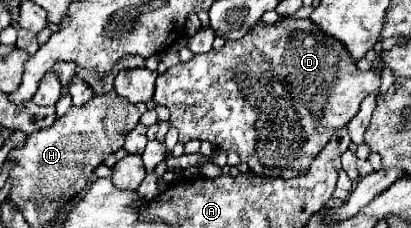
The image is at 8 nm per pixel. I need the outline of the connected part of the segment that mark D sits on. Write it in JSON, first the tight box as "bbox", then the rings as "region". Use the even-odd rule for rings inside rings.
{"bbox":[154,17,380,179],"region":[[[284,17],[274,25],[266,25],[266,23],[256,23],[256,27],[252,27],[252,31],[248,31],[242,39],[238,41],[226,41],[226,45],[220,51],[210,51],[206,55],[194,55],[188,63],[178,63],[174,67],[170,67],[164,75],[158,77],[156,81],[156,93],[154,93],[154,103],[156,105],[164,105],[170,109],[170,125],[178,129],[180,133],[180,143],[188,143],[188,141],[208,141],[212,143],[216,149],[220,151],[234,151],[240,155],[242,161],[248,163],[250,171],[258,177],[282,177],[282,179],[292,179],[296,175],[304,175],[312,163],[312,159],[316,159],[316,155],[326,147],[326,143],[332,137],[332,131],[336,131],[336,127],[346,125],[360,107],[360,101],[370,95],[374,89],[380,87],[380,71],[378,69],[370,69],[370,71],[358,71],[356,73],[356,65],[352,63],[352,57],[348,55],[348,51],[344,51],[342,43],[336,43],[336,39],[328,39],[328,35],[320,35],[320,31],[316,31],[316,25],[308,19],[290,19]]]}

